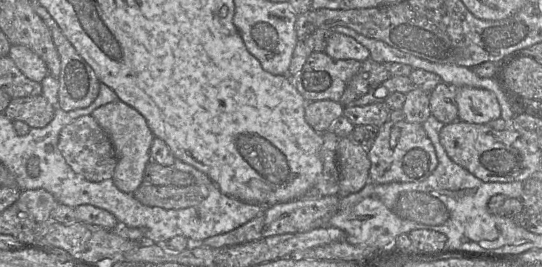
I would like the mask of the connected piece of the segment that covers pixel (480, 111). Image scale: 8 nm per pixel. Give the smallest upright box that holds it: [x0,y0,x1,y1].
[455,87,501,124]

